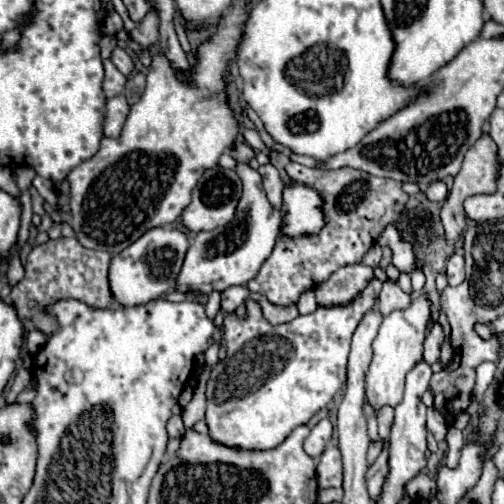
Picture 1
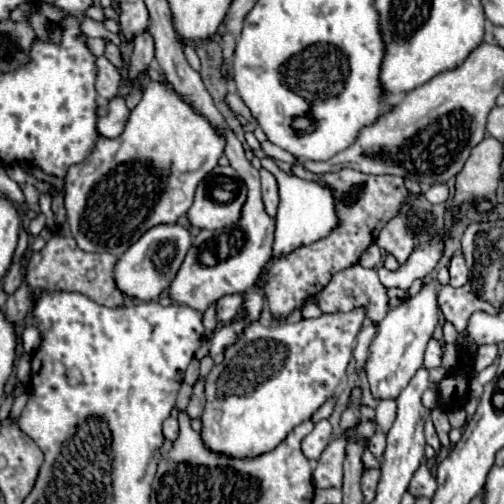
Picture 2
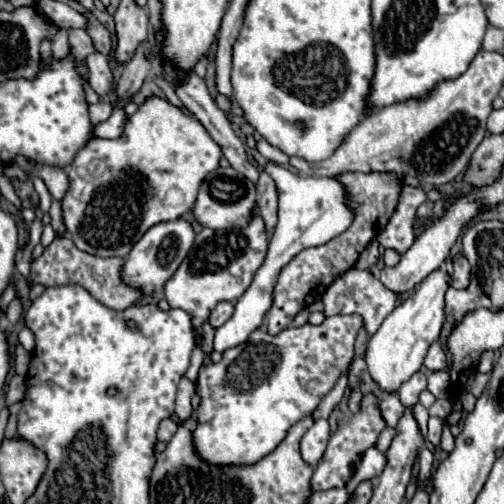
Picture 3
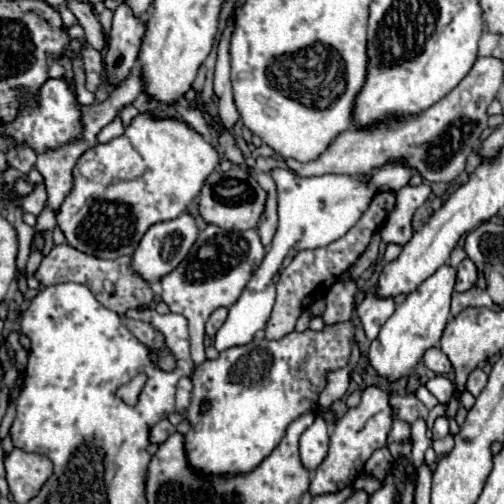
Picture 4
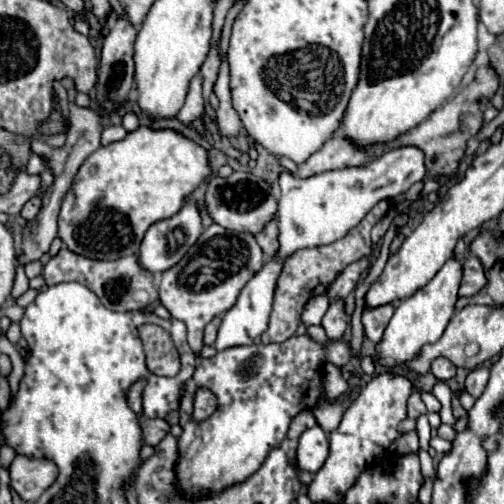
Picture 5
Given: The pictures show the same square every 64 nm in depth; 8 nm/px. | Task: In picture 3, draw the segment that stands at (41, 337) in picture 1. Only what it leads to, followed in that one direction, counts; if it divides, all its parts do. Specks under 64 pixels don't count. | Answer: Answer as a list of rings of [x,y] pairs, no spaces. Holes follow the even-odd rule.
[[[27,327],[23,328],[18,334],[18,341],[28,352],[34,350],[35,338],[32,331]]]

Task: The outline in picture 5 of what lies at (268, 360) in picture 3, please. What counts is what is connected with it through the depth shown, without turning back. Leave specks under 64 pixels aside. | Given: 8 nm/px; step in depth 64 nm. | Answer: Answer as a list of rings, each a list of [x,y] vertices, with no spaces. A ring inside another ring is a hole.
[[[292,336],[284,344],[250,344],[236,346],[216,356],[200,360],[192,380],[186,382],[184,394],[179,403],[179,424],[182,426],[182,436],[178,438],[178,460],[174,466],[176,488],[186,496],[186,500],[202,500],[210,494],[220,494],[226,488],[248,480],[266,460],[270,450],[278,448],[288,434],[288,426],[296,414],[310,408],[318,400],[322,390],[322,362],[332,362],[336,366],[344,366],[350,360],[350,348],[344,342],[332,342],[322,348],[308,336]],[[198,386],[210,388],[218,398],[218,410],[204,422],[192,420],[192,398]]]

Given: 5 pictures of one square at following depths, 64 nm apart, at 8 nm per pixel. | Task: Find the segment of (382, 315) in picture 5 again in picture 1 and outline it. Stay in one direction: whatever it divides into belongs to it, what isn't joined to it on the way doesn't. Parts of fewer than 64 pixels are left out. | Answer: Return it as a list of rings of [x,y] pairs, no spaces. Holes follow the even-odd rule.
[[[350,264],[336,270],[320,288],[314,288],[318,306],[334,308],[352,304],[374,280],[374,270],[364,264]]]

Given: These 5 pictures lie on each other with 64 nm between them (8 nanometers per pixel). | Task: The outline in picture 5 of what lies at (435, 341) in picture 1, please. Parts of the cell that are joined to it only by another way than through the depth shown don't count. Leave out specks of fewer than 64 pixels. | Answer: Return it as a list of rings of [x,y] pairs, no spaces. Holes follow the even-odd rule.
[[[436,358],[432,362],[432,374],[436,376],[436,380],[446,382],[446,380],[452,380],[456,376],[456,366],[446,358]]]

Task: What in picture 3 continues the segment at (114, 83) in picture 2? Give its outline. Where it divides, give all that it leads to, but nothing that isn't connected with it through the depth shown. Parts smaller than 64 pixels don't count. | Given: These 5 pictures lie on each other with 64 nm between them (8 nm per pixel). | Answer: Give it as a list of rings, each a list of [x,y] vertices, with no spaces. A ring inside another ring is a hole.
[[[92,52],[86,58],[86,66],[90,72],[90,86],[96,94],[106,96],[112,92],[112,68],[104,54]]]

